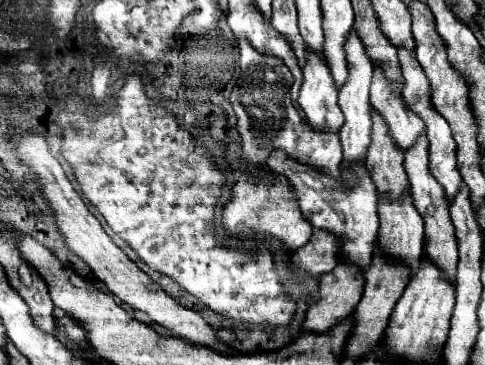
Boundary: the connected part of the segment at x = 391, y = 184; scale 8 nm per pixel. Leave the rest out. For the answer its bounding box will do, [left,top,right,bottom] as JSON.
[367,109,409,199]

